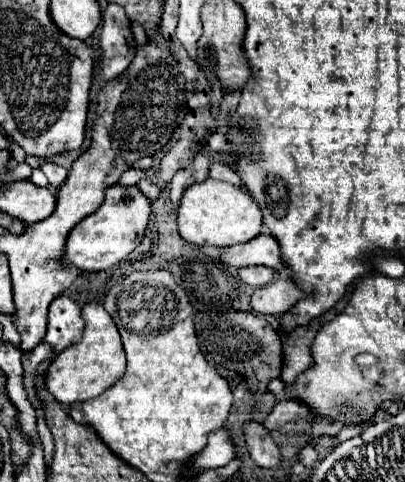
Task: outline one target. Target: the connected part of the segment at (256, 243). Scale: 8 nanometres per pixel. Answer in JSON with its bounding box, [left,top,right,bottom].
[221,235,289,273]

